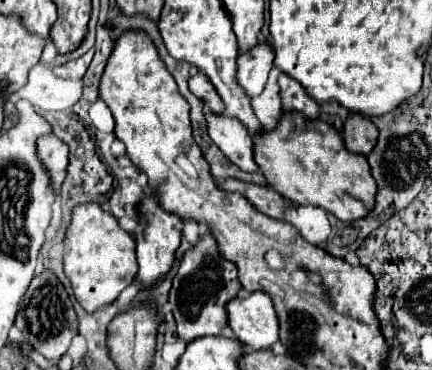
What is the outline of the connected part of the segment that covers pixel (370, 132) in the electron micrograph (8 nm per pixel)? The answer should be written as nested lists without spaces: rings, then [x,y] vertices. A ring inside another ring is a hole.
[[[351,113],[343,125],[343,141],[351,153],[371,153],[377,141],[377,127],[361,113]]]

